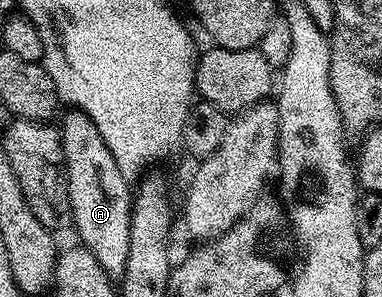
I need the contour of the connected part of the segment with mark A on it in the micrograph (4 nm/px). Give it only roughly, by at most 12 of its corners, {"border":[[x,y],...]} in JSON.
{"border":[[85,112],[58,127],[79,243],[113,278],[133,189]]}

